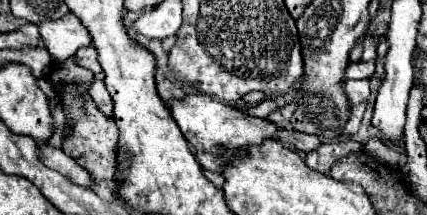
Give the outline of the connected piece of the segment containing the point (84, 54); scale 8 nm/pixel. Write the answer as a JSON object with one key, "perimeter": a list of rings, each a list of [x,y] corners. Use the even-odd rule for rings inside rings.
{"perimeter":[[[90,45],[90,47],[82,47],[82,49],[78,49],[76,55],[74,55],[74,59],[76,59],[76,63],[78,63],[80,67],[90,69],[92,73],[100,73],[100,71],[102,71],[102,69],[100,69],[100,63],[98,63],[96,49],[94,49],[92,45]]]}

